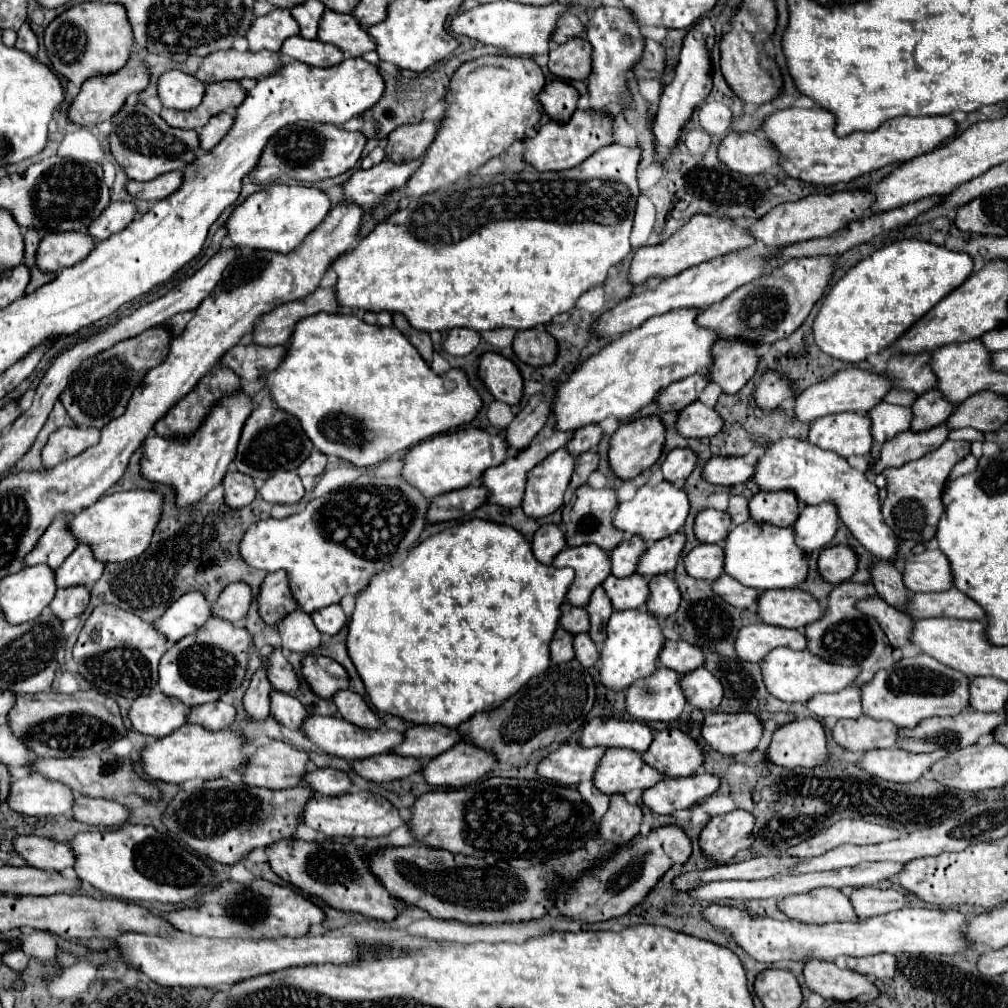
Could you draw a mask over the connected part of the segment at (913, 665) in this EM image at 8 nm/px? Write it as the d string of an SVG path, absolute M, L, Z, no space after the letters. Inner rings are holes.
M917 655L895 663L887 671L877 671L877 675L861 687L861 705L863 713L873 719L891 721L897 727L915 727L919 721L929 717L957 715L969 707L969 679L929 655ZM903 669L903 673L901 673ZM889 681L889 685L887 685Z

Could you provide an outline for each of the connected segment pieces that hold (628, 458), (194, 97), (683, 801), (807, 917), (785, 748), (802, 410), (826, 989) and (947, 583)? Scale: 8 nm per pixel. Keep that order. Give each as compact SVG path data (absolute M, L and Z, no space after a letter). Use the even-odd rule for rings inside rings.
M643 417L643 419L633 419L629 423L623 423L609 441L609 467L619 479L623 481L633 479L659 459L663 441L665 441L665 427L659 421L659 417Z
M175 69L161 75L157 91L163 107L187 111L201 103L205 95L205 83L201 83L195 75Z
M709 773L663 779L661 783L643 791L643 805L657 815L667 815L675 809L687 809L701 799L713 795L719 787L719 779Z
M813 889L803 895L789 895L779 901L779 909L801 923L835 923L835 921L855 921L857 913L849 903L849 897L839 889Z
M809 717L779 727L765 751L765 759L785 769L817 767L825 763L829 751L825 745L823 725Z
M843 369L835 375L831 375L829 379L815 383L811 387L807 387L803 393L797 395L795 399L795 419L801 423L811 423L817 417L825 417L825 415L833 415L833 413L867 413L871 407L875 407L883 395L891 389L889 379L885 379L883 375L875 375L869 371L861 371L861 369Z
M809 959L803 969L805 983L811 991L833 1001L857 1001L867 1004L879 995L877 987L865 975L839 969L833 961ZM875 989L875 995L873 995Z
M923 551L921 555L909 555L903 563L903 583L907 591L947 591L953 587L947 557L935 551Z

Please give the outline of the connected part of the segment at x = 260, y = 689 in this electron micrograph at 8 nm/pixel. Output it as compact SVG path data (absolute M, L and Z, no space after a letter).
M257 669L243 695L243 709L249 719L263 721L269 717L269 691L271 683L267 681L265 671Z

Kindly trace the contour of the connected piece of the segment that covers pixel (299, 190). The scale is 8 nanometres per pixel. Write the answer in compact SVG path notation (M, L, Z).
M273 183L271 187L247 197L227 221L227 239L235 247L271 249L279 253L293 251L327 215L331 199L325 191L305 185Z

